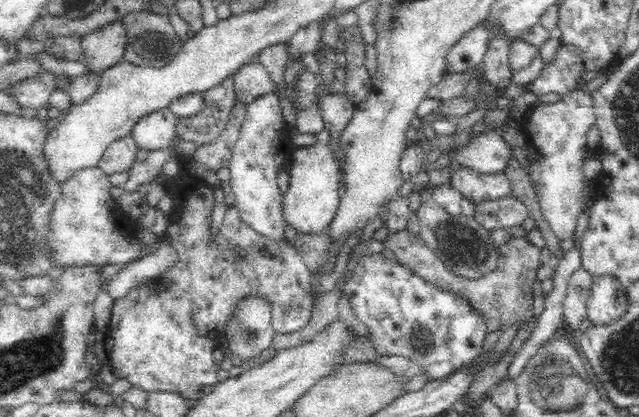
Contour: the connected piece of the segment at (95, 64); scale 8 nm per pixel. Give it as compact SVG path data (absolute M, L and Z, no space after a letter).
M121 21L103 24L97 30L81 36L81 62L99 76L111 65L121 62L127 43L125 26Z

